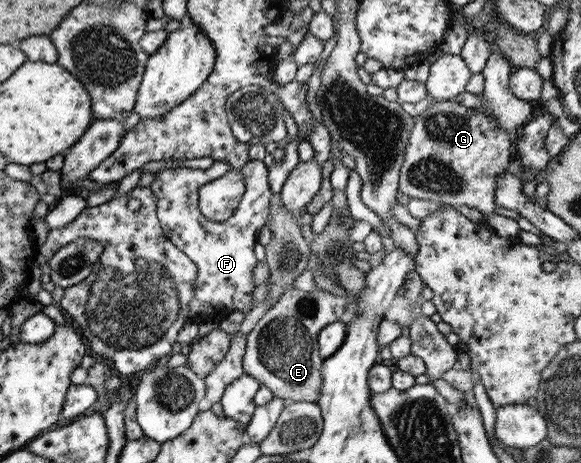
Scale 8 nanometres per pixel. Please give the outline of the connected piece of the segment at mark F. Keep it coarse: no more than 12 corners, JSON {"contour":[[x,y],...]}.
{"contour":[[170,167],[148,187],[164,237],[197,267],[189,320],[252,309],[267,169],[241,167],[228,219],[198,211],[198,188],[229,170]]}

